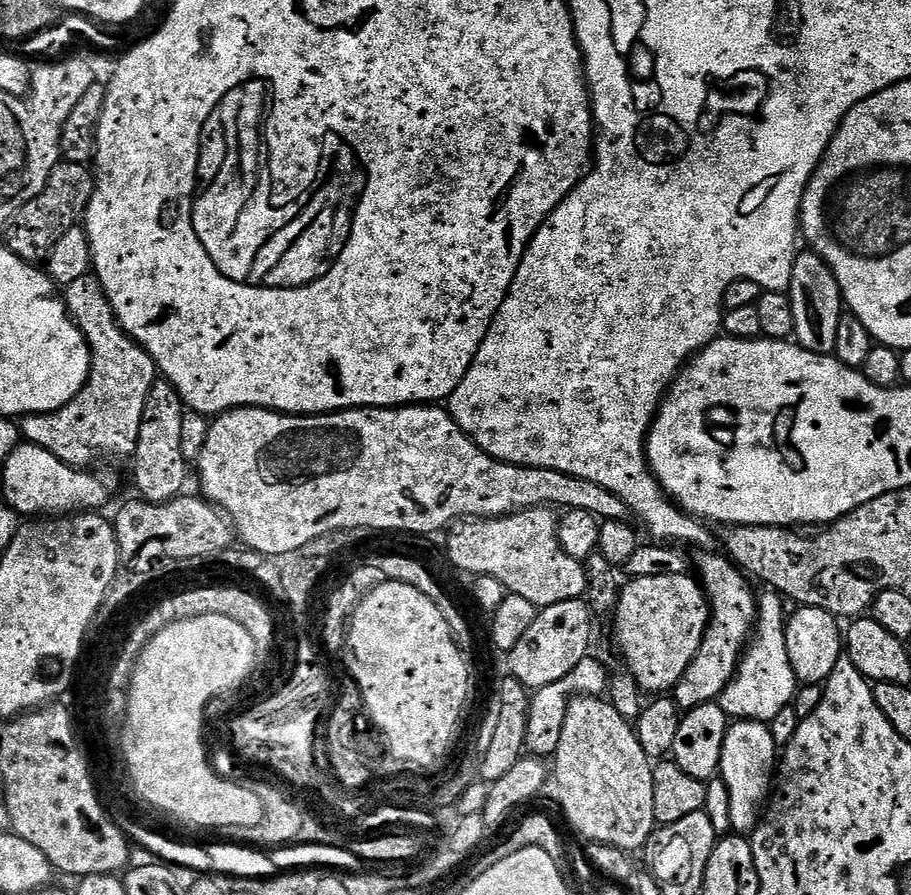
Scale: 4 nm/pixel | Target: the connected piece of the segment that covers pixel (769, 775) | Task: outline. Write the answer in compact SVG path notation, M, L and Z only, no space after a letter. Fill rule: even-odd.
M737 720L729 723L722 746L719 779L726 782L730 794L730 820L732 832L751 834L760 823L762 809L774 788L778 771L778 745L772 737L772 729L758 720Z

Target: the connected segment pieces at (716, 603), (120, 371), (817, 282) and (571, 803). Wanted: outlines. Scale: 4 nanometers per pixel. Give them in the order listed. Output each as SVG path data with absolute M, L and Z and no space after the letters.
M704 550L700 556L698 579L708 596L710 619L698 654L690 662L686 674L676 683L674 699L681 709L697 708L699 704L713 703L726 690L736 673L741 653L749 643L758 624L756 596L752 593L749 577L727 555L715 556L712 550Z
M94 274L83 276L70 282L63 289L62 295L64 297L64 304L68 307L68 314L72 317L72 321L78 326L78 330L84 336L84 341L88 344L88 349L92 352L92 369L88 375L86 386L82 386L82 390L71 400L66 402L66 406L62 406L53 412L35 412L33 416L25 416L19 421L18 427L22 433L23 439L29 444L37 444L39 448L45 448L50 454L54 454L54 458L58 458L64 464L70 465L77 470L88 470L93 467L95 460L100 460L103 456L128 456L128 458L135 457L136 447L138 446L138 436L142 430L142 414L146 410L146 398L150 394L150 390L156 384L158 379L158 369L156 363L152 360L152 355L147 352L145 348L132 339L124 327L118 322L118 318L114 314L114 306L110 306L110 298L106 298L106 290L102 288L102 282Z
M801 251L792 267L786 295L792 304L795 343L819 356L833 355L834 341L838 338L838 322L846 311L846 305L831 266L817 252Z
M581 694L568 703L559 746L554 757L554 780L564 790L561 806L569 824L591 843L607 844L625 852L640 851L657 827L654 812L654 762L642 749L633 723L603 697Z

